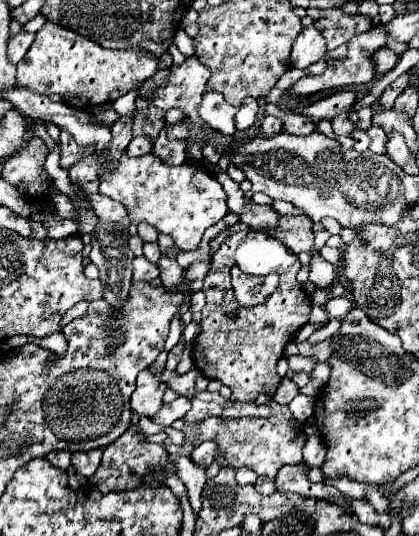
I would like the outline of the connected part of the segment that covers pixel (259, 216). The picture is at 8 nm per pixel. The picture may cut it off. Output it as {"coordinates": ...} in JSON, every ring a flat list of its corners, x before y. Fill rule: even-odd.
{"coordinates":[[216,174,218,182,222,184,226,196,228,196,228,208,230,212,238,214,242,218,244,224,260,230,260,228,268,228,274,230,278,226,280,214,270,208,270,206,258,206,252,200,246,200,240,186,228,176,228,174]]}

